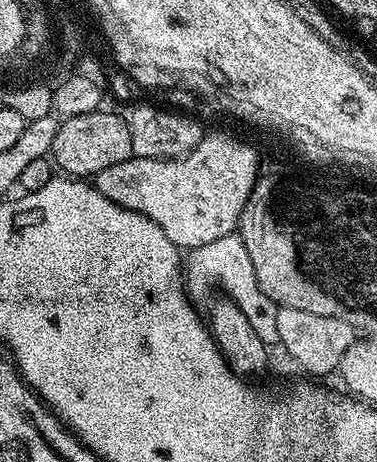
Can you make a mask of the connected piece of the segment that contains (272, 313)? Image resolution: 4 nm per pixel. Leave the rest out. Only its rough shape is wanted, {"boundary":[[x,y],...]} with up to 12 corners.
{"boundary":[[240,235],[192,249],[187,272],[217,283],[267,346],[277,305],[255,282]]}

